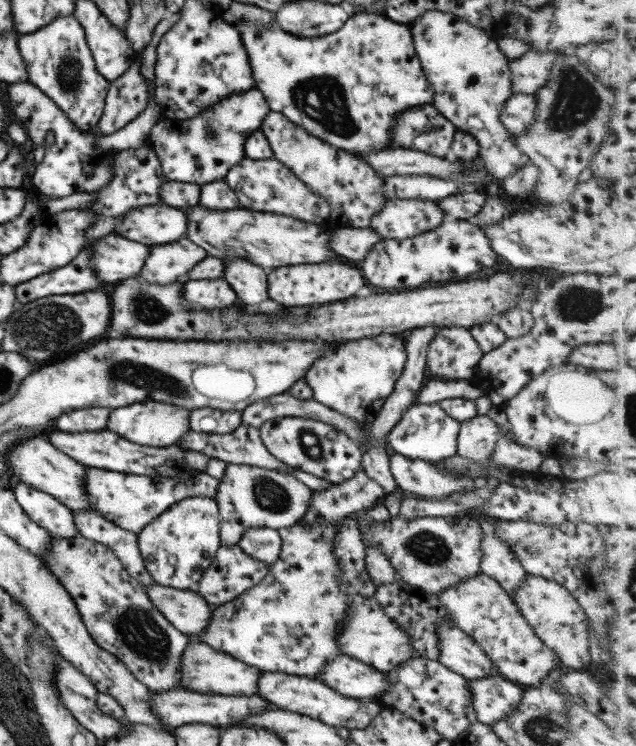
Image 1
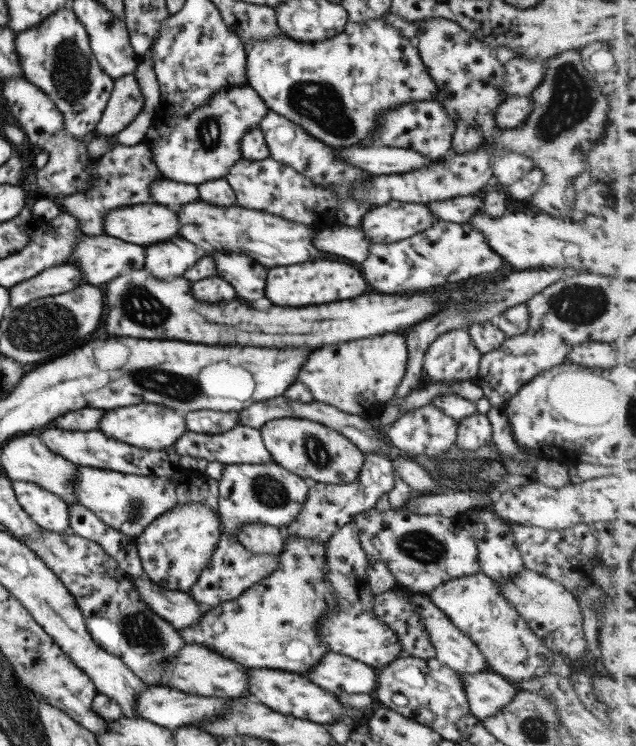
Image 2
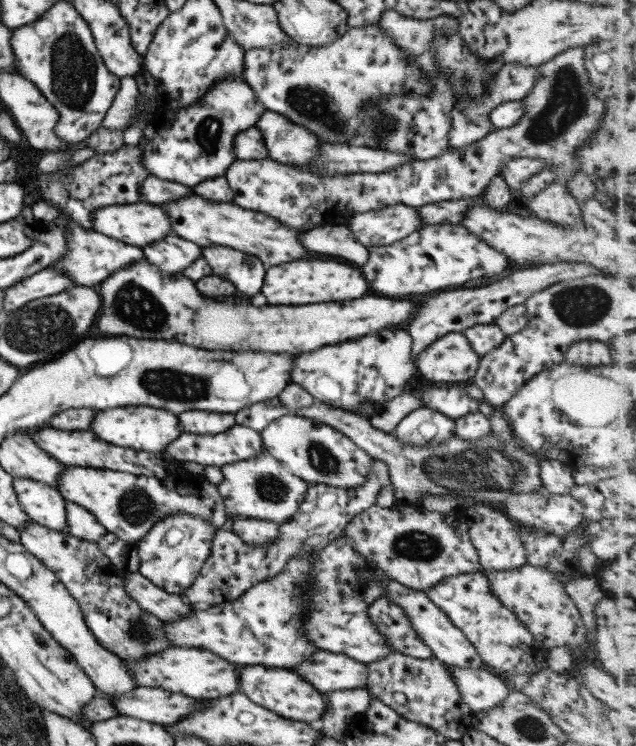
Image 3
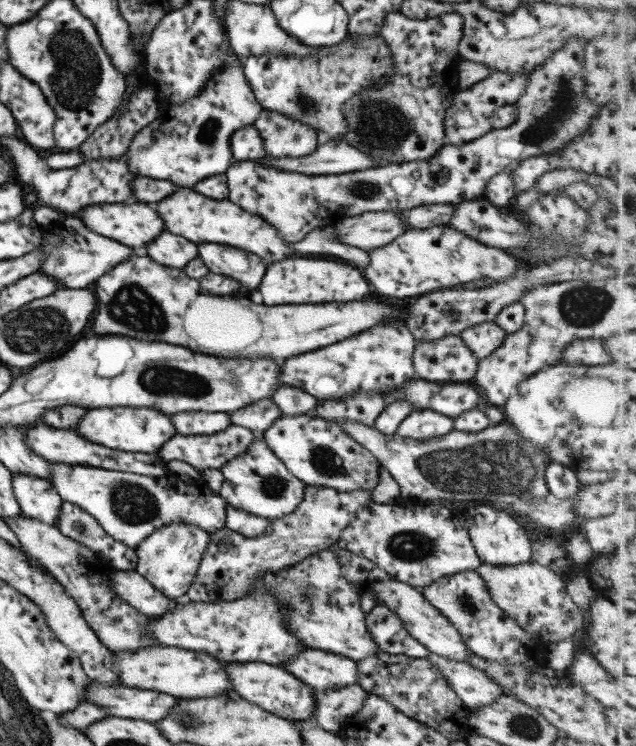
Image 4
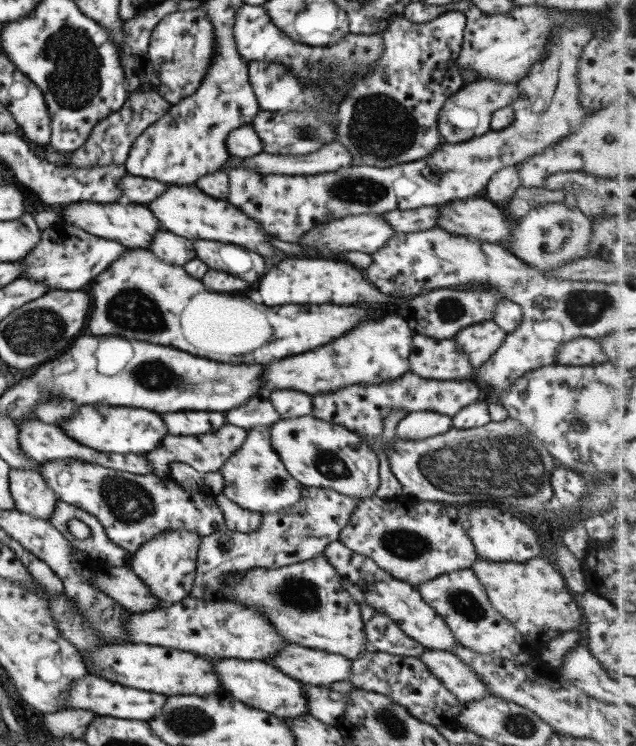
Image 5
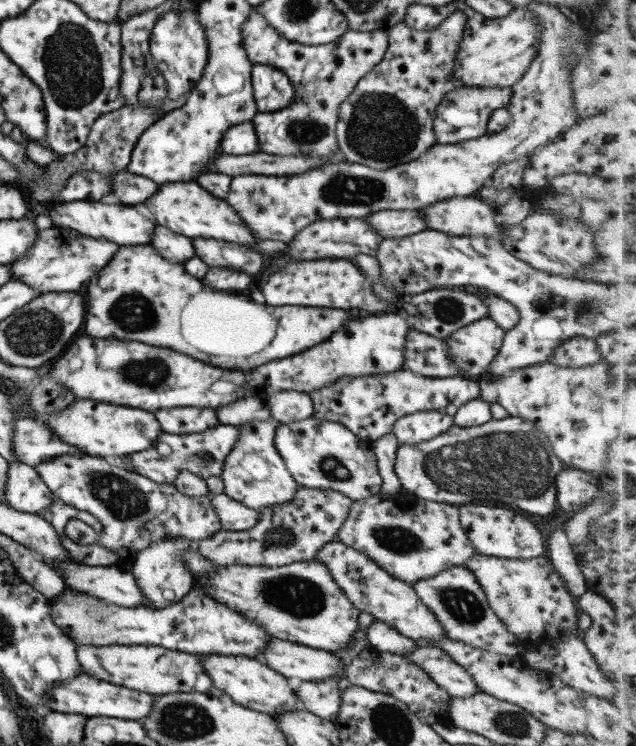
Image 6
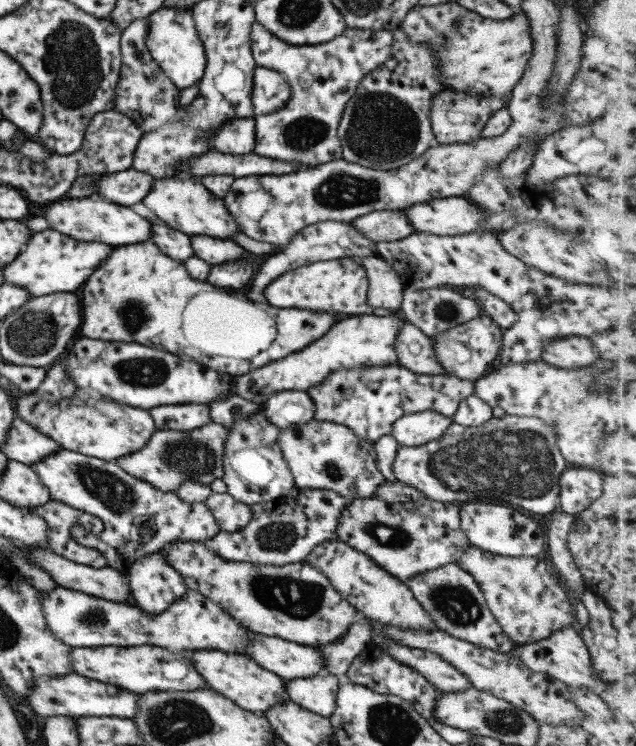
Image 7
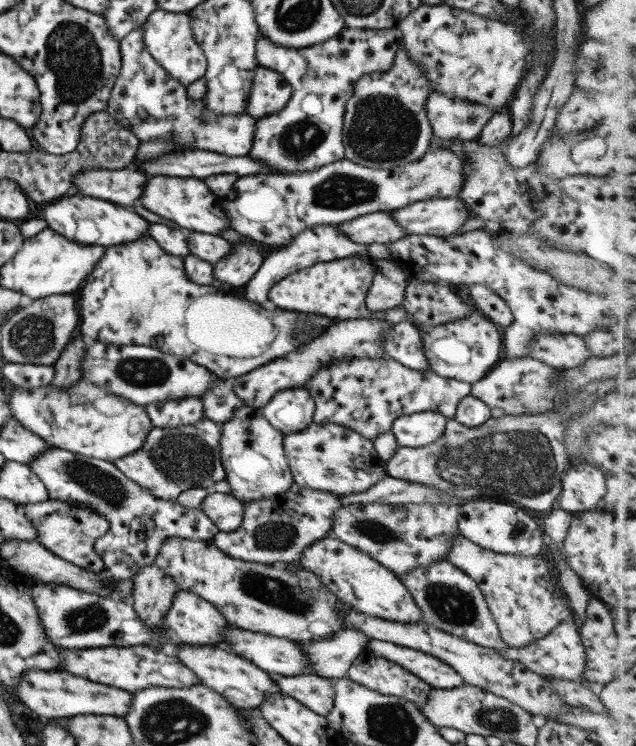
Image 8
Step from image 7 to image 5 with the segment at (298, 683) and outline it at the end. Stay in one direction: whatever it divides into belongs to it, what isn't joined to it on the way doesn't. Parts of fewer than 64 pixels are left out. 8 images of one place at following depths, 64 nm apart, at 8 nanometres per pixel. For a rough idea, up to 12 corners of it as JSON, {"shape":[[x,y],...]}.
{"shape":[[302,683],[307,712],[333,727],[347,706],[347,693]]}

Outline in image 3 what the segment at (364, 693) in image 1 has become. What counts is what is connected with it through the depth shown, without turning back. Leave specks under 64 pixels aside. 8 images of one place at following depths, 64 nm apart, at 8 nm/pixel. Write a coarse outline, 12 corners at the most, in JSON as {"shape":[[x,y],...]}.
{"shape":[[318,649],[293,672],[322,694],[365,689],[367,669]]}

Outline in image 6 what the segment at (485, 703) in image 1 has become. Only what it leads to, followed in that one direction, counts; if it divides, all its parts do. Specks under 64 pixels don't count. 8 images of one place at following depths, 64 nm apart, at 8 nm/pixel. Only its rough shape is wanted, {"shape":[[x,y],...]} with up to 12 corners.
{"shape":[[439,647],[401,655],[450,697],[480,691],[473,677]]}

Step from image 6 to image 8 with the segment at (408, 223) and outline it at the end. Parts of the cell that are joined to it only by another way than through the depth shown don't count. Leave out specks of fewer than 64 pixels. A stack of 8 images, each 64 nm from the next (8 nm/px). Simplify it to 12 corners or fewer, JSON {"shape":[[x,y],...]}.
{"shape":[[386,211],[337,224],[363,245],[393,242],[406,235]]}

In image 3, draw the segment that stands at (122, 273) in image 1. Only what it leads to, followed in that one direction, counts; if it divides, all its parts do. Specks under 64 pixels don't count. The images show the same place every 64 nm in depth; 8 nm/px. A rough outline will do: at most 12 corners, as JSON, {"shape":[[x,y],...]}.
{"shape":[[70,219],[69,252],[53,266],[77,285],[95,286],[144,258],[125,244]]}

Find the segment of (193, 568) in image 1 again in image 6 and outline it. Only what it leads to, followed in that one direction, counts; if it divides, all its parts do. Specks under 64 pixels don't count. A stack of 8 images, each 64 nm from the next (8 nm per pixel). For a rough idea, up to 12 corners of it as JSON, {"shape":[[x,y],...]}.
{"shape":[[173,536],[135,555],[128,569],[146,607],[181,601],[195,580]]}

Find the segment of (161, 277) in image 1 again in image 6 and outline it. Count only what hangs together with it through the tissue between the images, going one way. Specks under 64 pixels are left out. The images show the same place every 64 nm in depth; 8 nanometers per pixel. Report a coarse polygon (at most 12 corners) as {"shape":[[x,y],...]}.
{"shape":[[165,226],[153,228],[150,244],[165,261],[194,257],[192,239]]}

